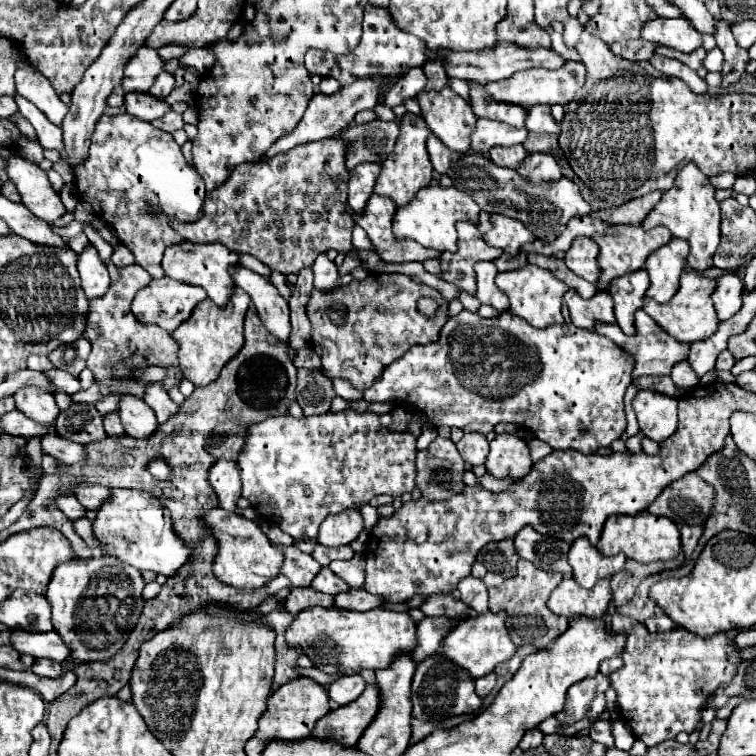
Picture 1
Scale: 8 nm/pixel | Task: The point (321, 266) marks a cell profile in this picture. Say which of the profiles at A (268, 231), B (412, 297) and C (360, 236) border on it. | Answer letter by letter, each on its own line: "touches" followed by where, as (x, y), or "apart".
A: touches (317, 256)
B: touches (326, 291)
C: apart

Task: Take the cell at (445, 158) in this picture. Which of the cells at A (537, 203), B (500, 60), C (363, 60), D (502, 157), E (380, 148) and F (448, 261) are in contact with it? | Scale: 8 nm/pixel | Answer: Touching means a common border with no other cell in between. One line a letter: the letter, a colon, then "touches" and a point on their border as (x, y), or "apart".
A: touches (452, 164)
B: apart
C: apart
D: apart
E: apart
F: apart

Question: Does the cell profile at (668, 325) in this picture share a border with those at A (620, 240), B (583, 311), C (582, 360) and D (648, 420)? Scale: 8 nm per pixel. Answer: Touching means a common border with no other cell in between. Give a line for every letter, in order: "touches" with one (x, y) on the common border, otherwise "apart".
A: apart
B: apart
C: apart
D: apart

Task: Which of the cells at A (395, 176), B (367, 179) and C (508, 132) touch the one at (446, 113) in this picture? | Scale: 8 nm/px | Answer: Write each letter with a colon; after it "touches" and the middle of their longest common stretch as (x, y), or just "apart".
A: touches (426, 123)
B: apart
C: touches (471, 134)

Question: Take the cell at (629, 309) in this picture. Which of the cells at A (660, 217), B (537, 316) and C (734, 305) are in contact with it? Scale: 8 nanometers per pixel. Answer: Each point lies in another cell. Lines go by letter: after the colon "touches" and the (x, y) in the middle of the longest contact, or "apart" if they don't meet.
A: apart
B: apart
C: apart

